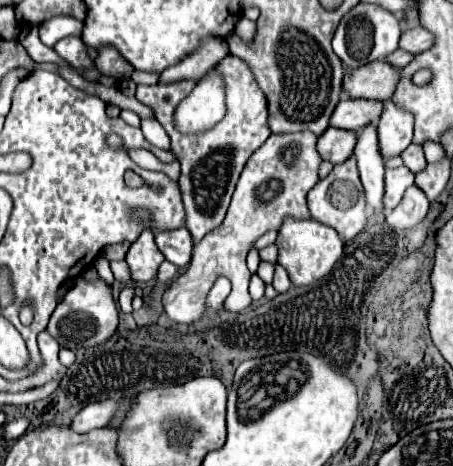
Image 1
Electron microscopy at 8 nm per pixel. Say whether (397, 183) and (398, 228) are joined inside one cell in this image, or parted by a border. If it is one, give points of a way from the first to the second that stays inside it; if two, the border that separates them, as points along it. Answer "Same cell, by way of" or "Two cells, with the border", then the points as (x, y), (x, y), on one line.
Two cells, with the border (387, 212), (393, 211), (401, 203), (401, 200), (403, 199), (405, 192), (412, 185), (414, 185)

